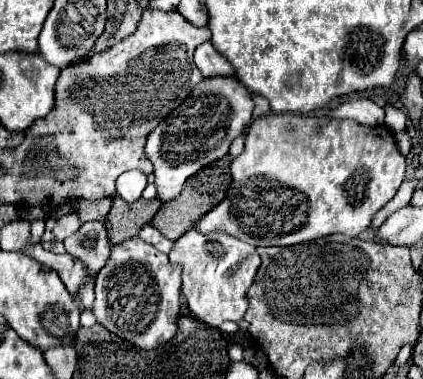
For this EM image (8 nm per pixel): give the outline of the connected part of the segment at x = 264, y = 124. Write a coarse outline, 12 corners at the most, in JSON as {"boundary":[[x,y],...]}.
{"boundary":[[269,114],[195,228],[355,238],[405,166],[387,126]]}

